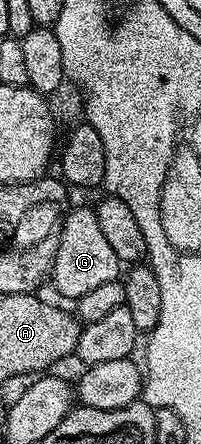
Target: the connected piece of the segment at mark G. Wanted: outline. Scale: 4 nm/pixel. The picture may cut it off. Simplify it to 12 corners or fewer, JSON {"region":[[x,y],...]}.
{"region":[[94,209],[63,219],[55,290],[70,300],[121,274]]}

